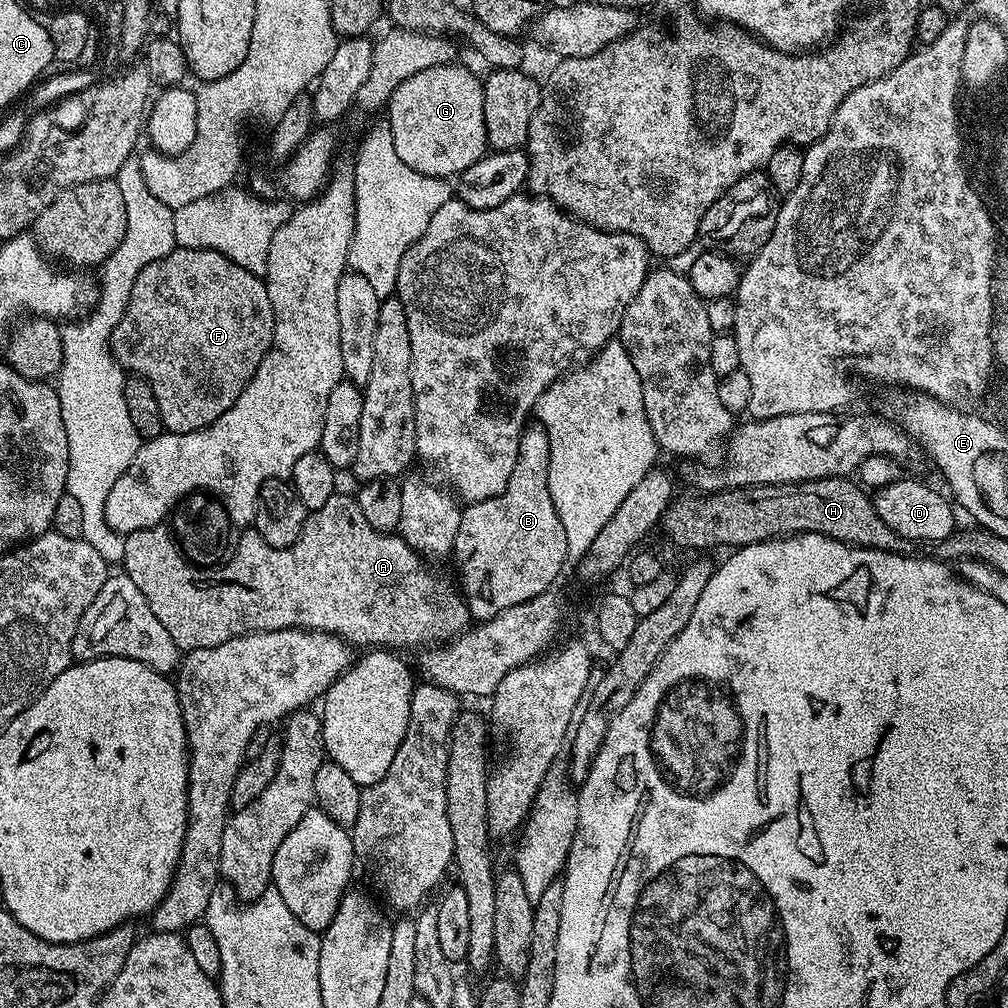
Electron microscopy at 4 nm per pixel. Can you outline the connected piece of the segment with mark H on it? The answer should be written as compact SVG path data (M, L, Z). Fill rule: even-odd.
M847 476L818 478L801 484L753 484L746 488L725 488L723 492L692 495L696 496L681 495L673 499L662 519L665 534L682 548L716 548L719 544L744 548L747 544L777 540L779 536L797 536L800 532L817 532L843 544L877 548L883 552L907 553L910 548L909 541L896 536L894 530L878 518L873 497L855 479Z

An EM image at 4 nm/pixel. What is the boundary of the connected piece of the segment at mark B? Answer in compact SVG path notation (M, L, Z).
M538 422L527 425L526 438L521 439L518 462L510 482L502 494L494 498L468 504L461 511L458 538L454 549L454 561L460 567L459 587L468 604L468 614L473 621L489 620L518 602L526 602L538 594L549 591L560 576L564 564L569 563L566 550L566 530L562 530L562 518L554 510L554 498L550 498L550 438Z

